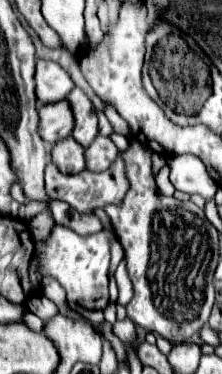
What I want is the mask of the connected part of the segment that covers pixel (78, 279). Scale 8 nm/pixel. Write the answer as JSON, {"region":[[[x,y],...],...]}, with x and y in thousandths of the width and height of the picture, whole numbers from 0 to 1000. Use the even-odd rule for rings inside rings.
{"region":[[[234,604],[216,636],[162,652],[171,727],[225,738],[297,775],[306,807],[342,807],[396,829],[468,829],[486,813],[486,711],[495,711],[495,652],[514,626],[450,615],[441,626],[360,631],[306,604]]]}

